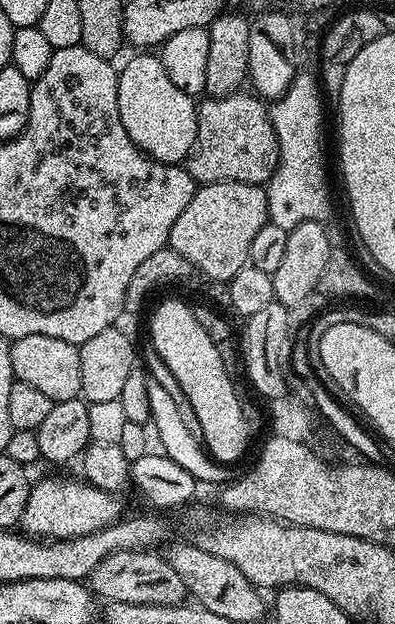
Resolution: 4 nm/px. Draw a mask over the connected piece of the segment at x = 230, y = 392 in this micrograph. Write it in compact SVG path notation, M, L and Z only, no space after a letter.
M182 301L160 302L150 317L150 341L163 367L174 376L173 384L196 422L207 453L219 463L240 460L250 445L250 425L242 414L242 401L230 378L233 377L231 370L227 369L212 335L200 327L193 308Z

